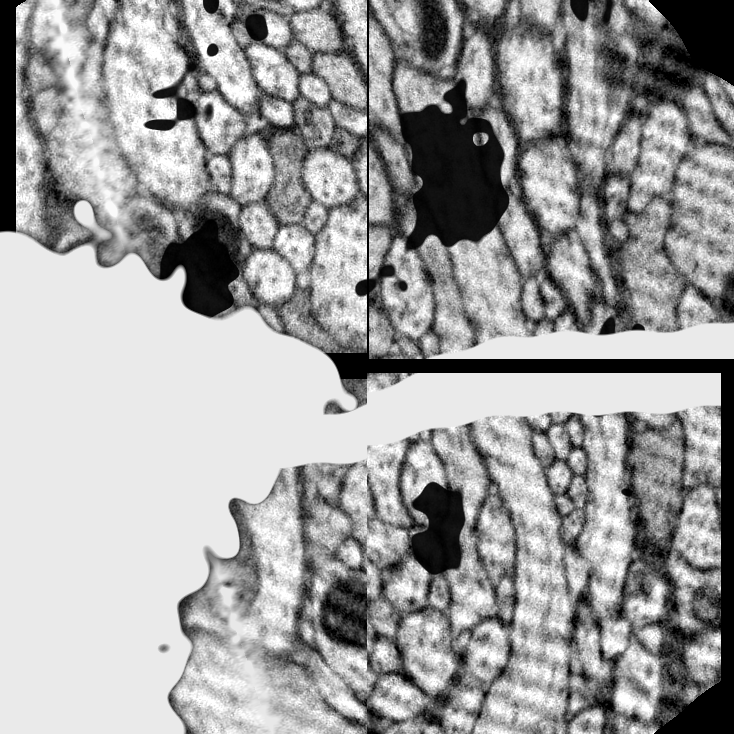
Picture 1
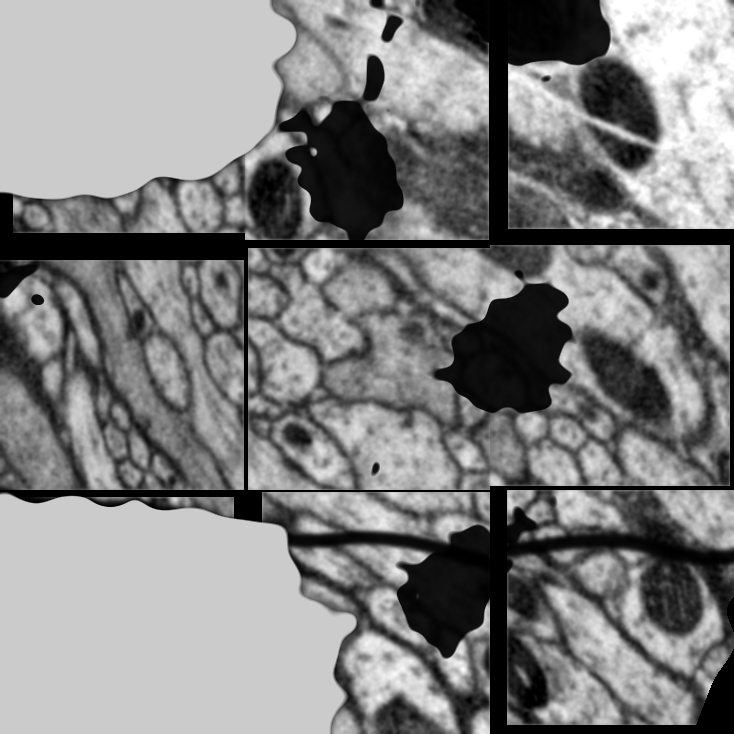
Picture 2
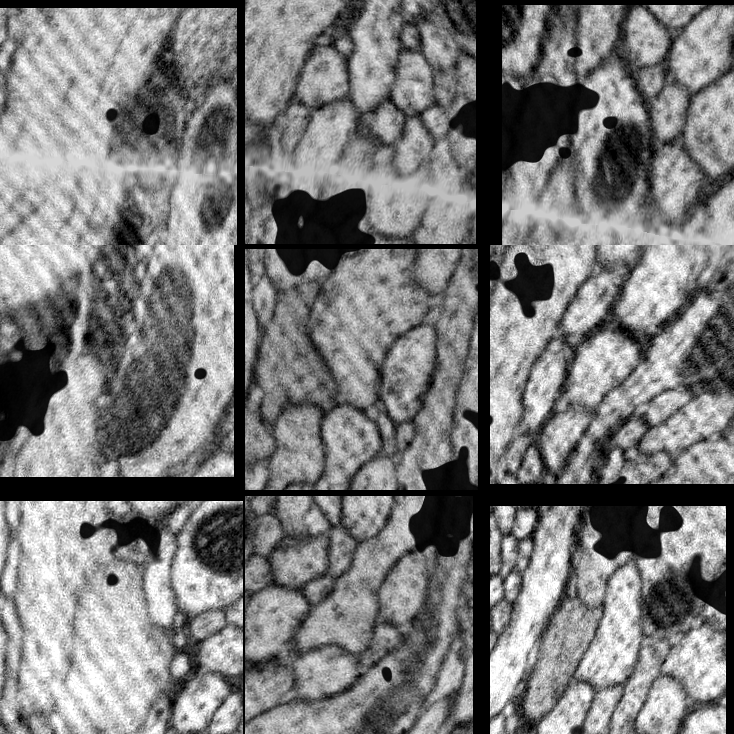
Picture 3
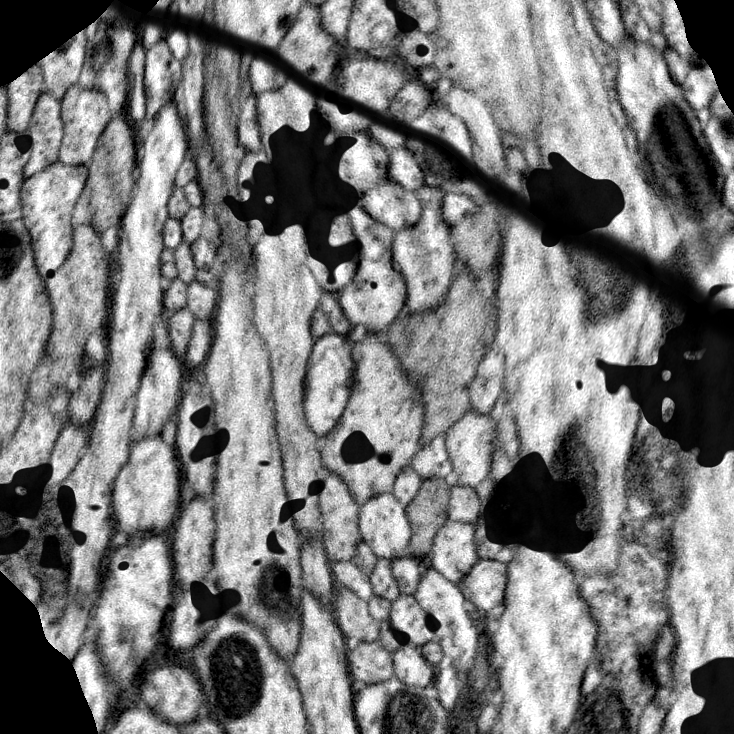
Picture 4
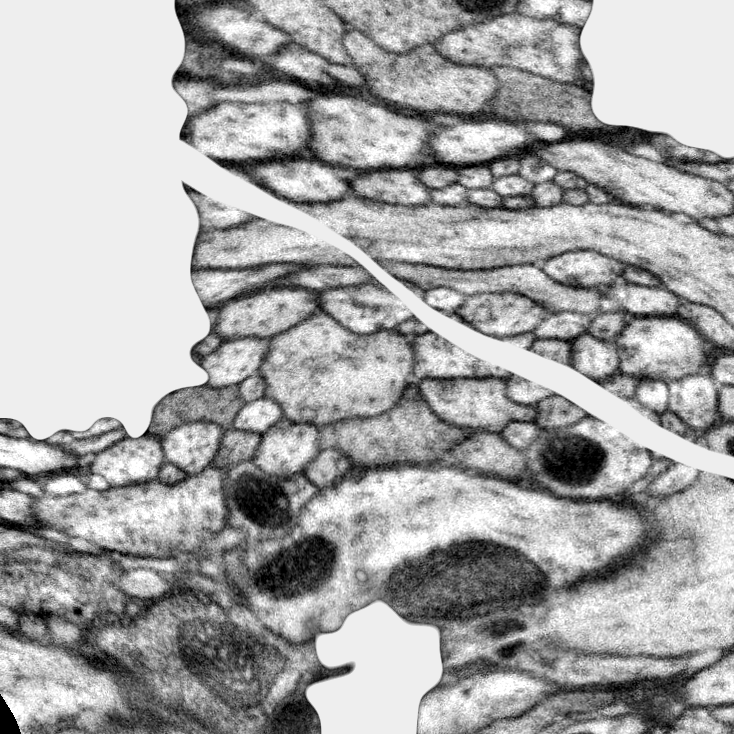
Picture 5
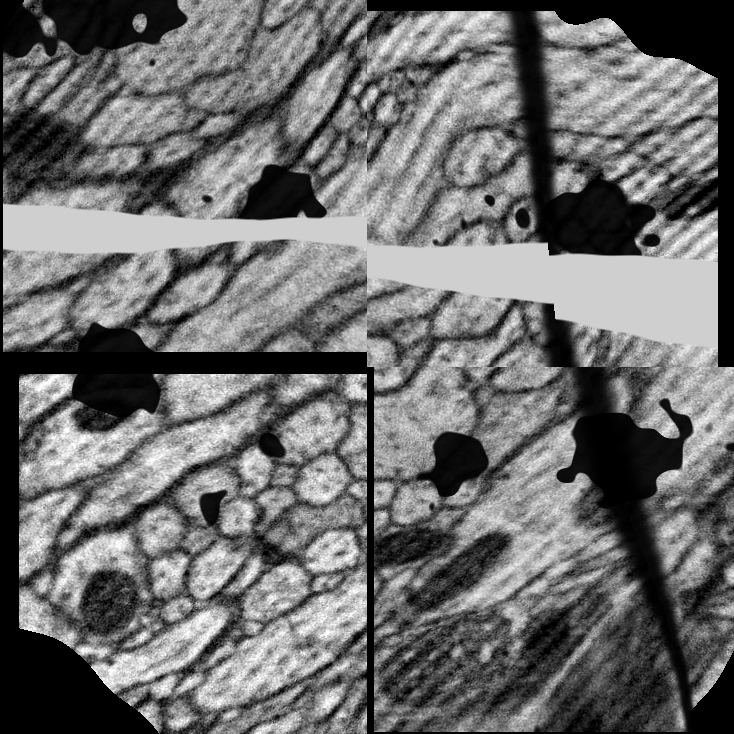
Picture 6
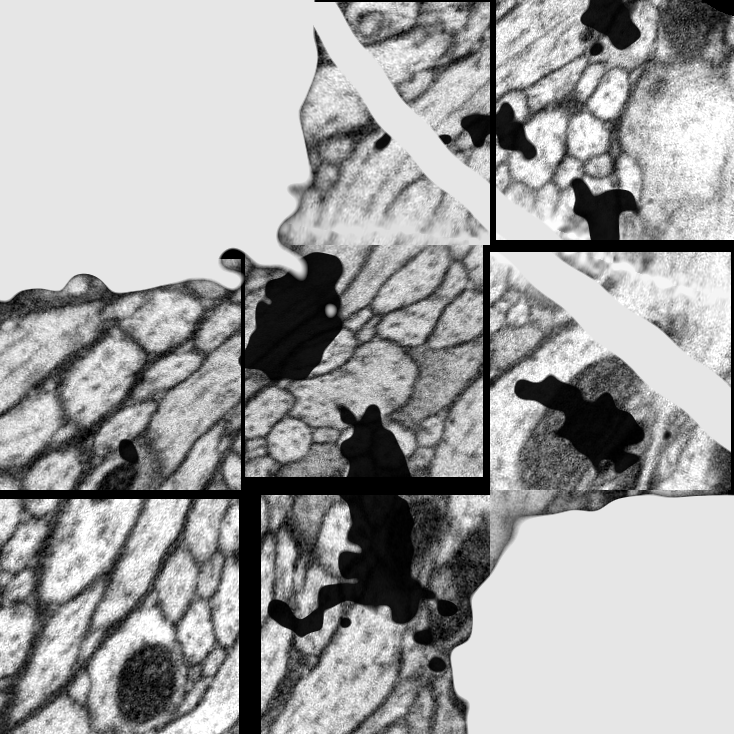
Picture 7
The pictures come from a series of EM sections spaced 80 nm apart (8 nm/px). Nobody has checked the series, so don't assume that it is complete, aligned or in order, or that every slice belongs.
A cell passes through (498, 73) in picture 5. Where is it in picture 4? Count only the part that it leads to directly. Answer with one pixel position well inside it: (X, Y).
(103, 198)

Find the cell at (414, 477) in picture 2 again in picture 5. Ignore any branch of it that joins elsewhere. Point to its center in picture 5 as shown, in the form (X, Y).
(325, 372)

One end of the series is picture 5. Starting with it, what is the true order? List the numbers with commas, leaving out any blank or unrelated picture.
5, 6, 7, 1, 3, 4, 2

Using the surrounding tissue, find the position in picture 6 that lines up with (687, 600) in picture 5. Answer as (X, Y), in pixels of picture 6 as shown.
(732, 381)

